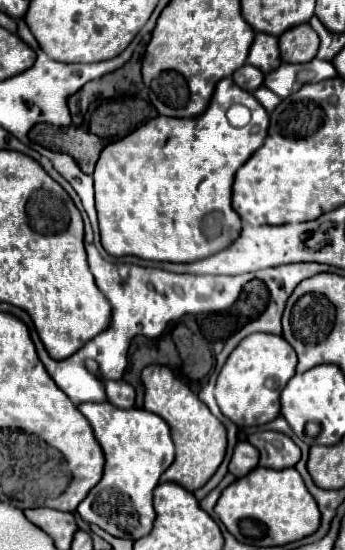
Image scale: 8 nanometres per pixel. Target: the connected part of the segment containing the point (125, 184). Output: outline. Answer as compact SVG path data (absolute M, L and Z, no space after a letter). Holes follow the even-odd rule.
M224 77L216 85L210 105L202 115L194 119L176 119L160 115L146 121L130 135L108 143L102 149L94 169L96 211L100 221L102 247L114 257L136 255L140 259L172 263L204 259L228 247L228 243L232 243L242 229L242 221L230 205L234 173L264 143L266 131L266 109L248 91L240 89L232 81L232 77ZM252 127L260 127L260 131L252 133Z

